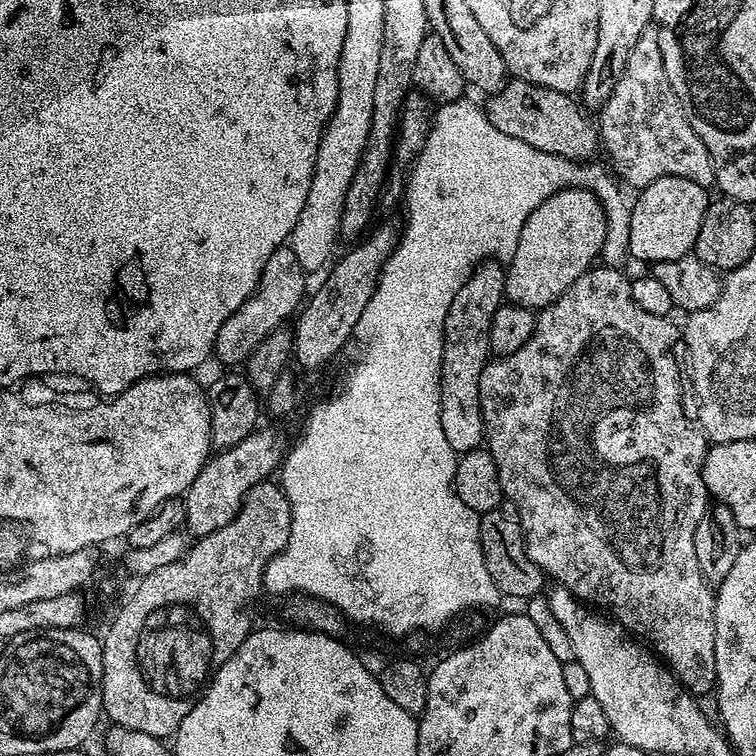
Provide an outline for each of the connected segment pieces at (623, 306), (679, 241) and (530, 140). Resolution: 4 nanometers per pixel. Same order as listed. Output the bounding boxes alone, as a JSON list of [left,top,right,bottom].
[[480,266,716,697],[629,176,710,260],[486,78,598,162]]

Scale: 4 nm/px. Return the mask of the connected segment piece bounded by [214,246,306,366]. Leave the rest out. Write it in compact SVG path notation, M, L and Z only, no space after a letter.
M281 246L266 258L266 266L262 270L260 280L256 283L256 289L252 291L252 297L226 322L222 322L222 330L218 330L216 347L214 349L215 359L220 359L224 366L240 366L247 361L249 354L270 334L274 329L281 327L286 321L297 315L298 309L305 303L306 291L304 292L304 279L306 273L302 266L298 266L298 257L290 246Z

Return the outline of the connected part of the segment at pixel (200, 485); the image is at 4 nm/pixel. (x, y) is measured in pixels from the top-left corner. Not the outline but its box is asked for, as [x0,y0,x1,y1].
[182,428,282,537]

